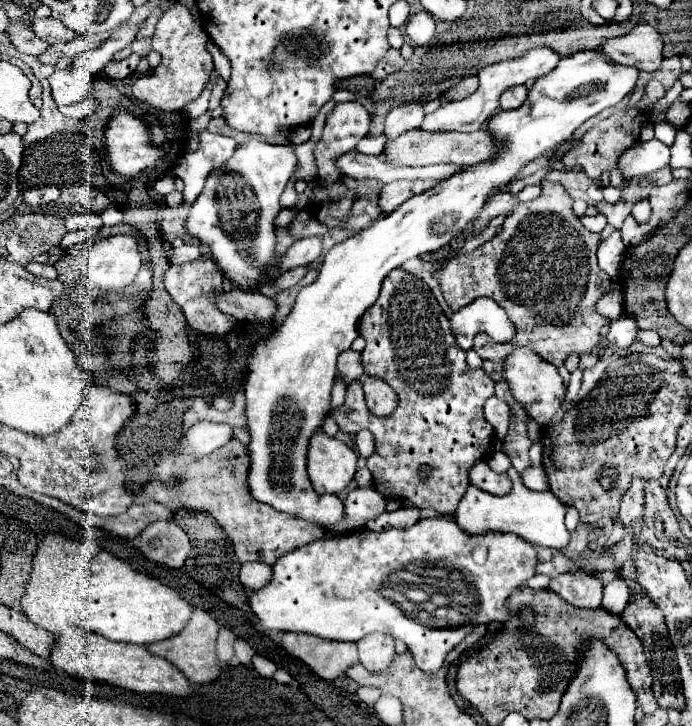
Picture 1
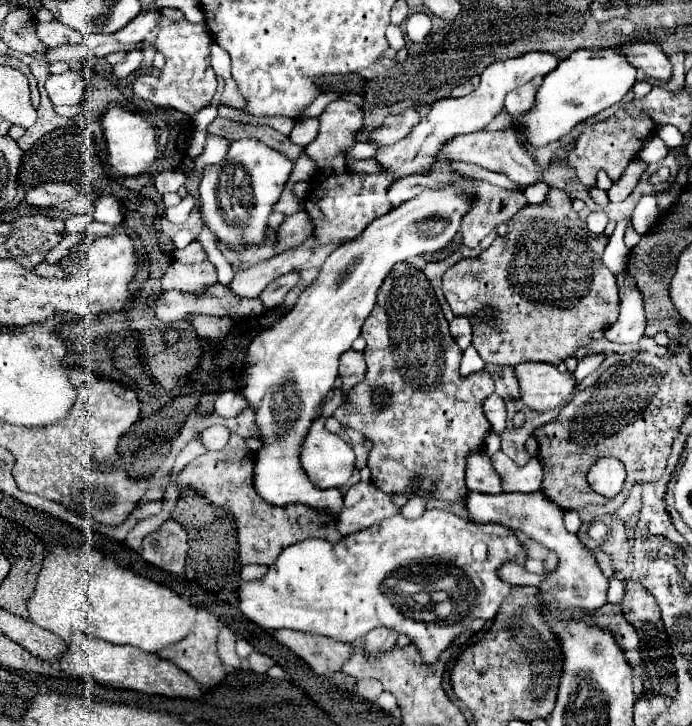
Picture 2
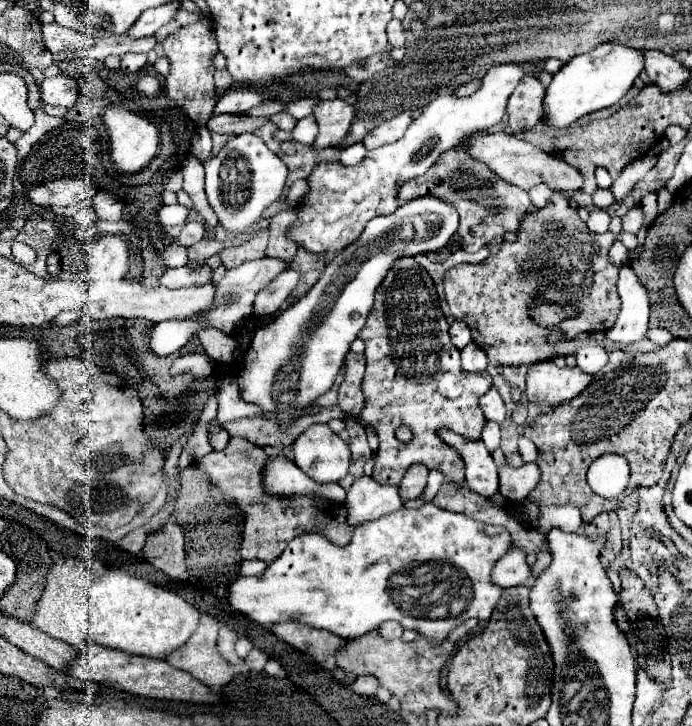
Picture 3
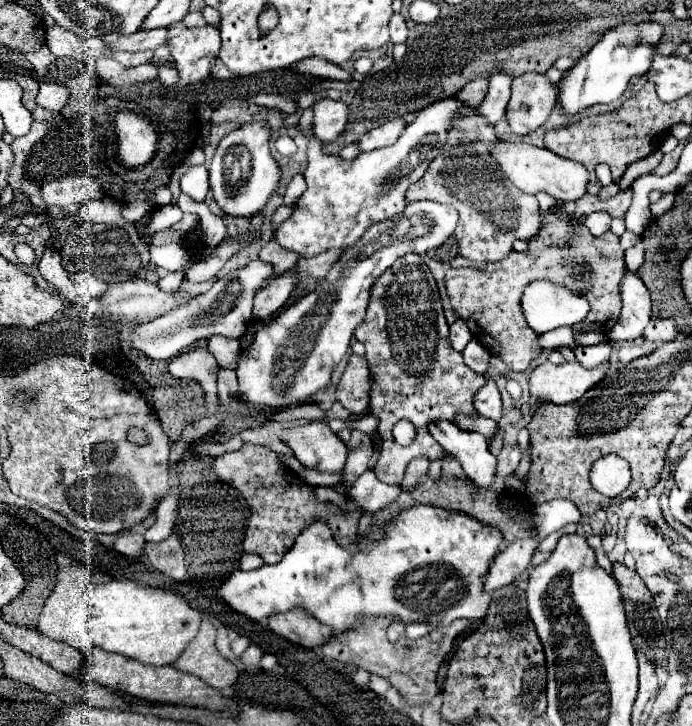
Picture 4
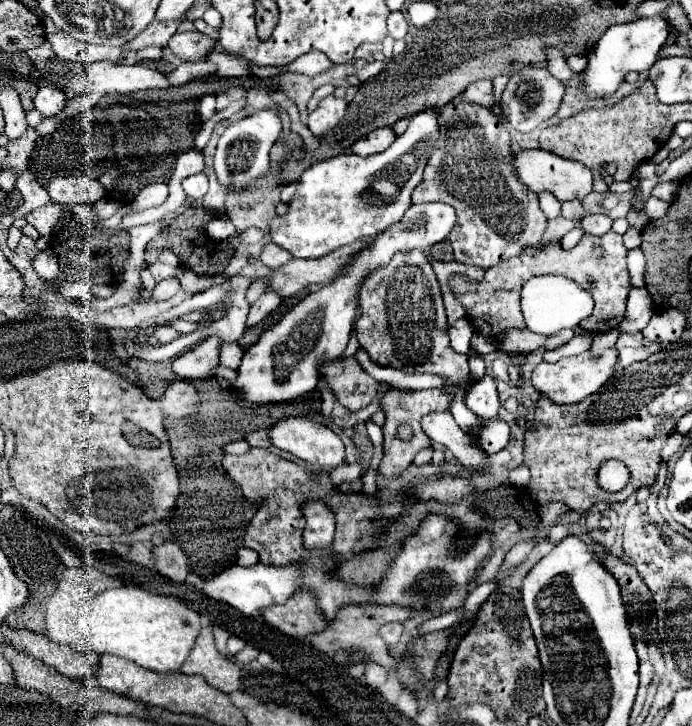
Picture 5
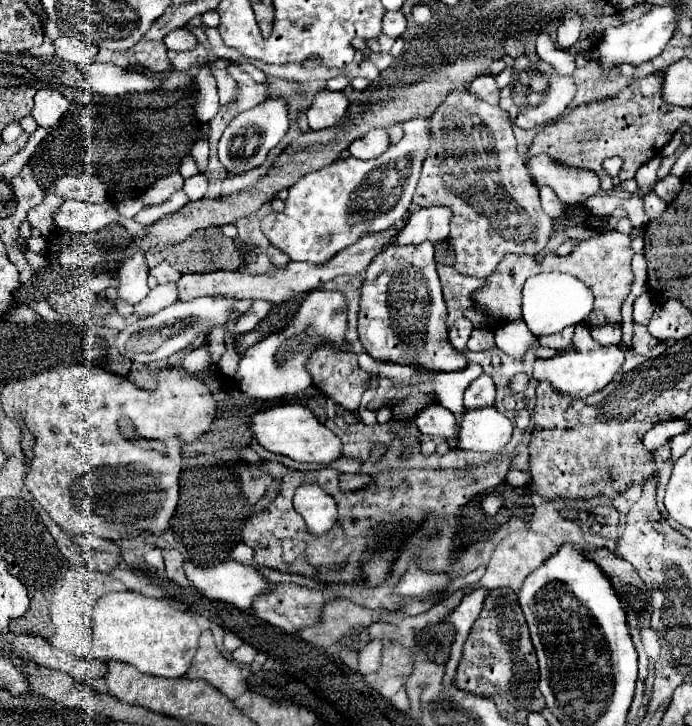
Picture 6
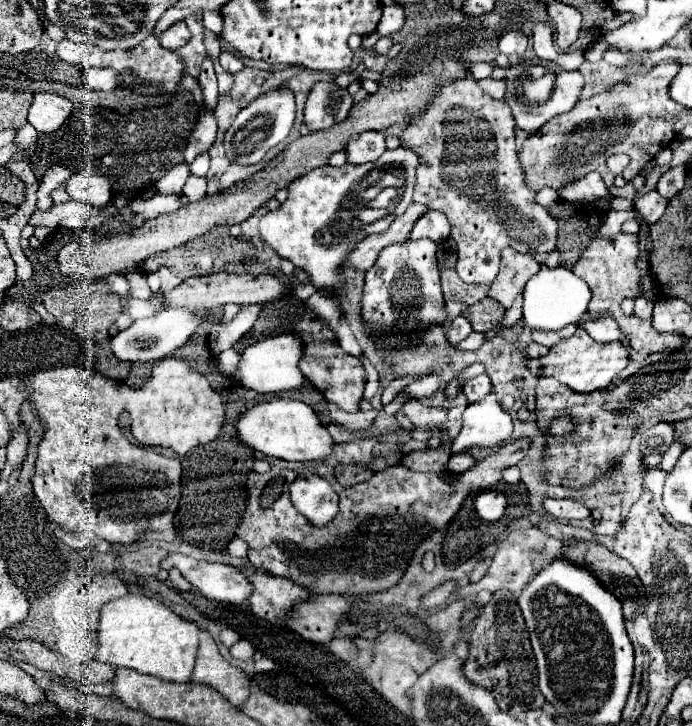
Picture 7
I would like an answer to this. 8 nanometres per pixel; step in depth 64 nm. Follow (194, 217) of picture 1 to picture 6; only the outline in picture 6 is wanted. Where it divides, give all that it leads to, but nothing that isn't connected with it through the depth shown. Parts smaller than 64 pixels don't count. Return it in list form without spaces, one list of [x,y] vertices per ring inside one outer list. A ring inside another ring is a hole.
[[[272,98],[256,104],[254,108],[248,108],[240,112],[224,130],[220,138],[220,162],[228,172],[248,172],[252,168],[258,168],[268,152],[284,138],[284,134],[290,128],[290,118],[288,118],[288,102],[282,98]]]

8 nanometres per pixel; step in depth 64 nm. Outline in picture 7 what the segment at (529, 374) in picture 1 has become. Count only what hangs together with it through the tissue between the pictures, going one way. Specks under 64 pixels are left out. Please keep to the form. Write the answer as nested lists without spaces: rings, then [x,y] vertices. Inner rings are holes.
[[[576,328],[576,332],[568,340],[554,344],[550,348],[550,354],[540,358],[540,372],[542,372],[542,376],[552,376],[552,378],[560,380],[562,384],[574,388],[576,392],[594,392],[594,390],[606,388],[628,366],[628,360],[630,360],[628,350],[620,340],[608,342],[608,344],[598,344],[582,328]],[[588,378],[594,382],[594,386],[590,390],[582,388],[582,384],[588,384]]]

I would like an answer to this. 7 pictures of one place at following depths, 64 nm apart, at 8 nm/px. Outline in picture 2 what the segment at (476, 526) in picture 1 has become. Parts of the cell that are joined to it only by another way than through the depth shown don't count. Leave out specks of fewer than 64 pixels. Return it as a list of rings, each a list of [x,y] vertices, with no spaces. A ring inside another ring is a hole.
[[[470,492],[468,512],[476,522],[498,522],[502,526],[522,530],[530,538],[542,542],[544,546],[548,546],[550,550],[558,554],[558,566],[536,588],[536,598],[542,608],[546,610],[568,608],[568,610],[584,610],[586,614],[592,614],[596,612],[596,608],[602,606],[602,600],[608,600],[606,598],[608,578],[602,574],[600,566],[596,564],[594,552],[588,550],[576,534],[570,534],[564,528],[562,524],[564,510],[552,508],[552,504],[548,504],[548,500],[540,496],[540,492],[536,494],[498,494],[498,496]]]

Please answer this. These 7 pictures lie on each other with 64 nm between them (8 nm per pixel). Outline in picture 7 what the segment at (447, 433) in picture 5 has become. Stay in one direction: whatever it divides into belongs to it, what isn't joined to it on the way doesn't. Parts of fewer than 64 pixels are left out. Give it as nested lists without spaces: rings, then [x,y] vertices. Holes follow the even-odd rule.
[[[406,398],[400,412],[404,416],[410,418],[410,422],[418,428],[430,428],[430,426],[444,426],[444,420],[446,420],[446,412],[444,410],[438,410],[438,408],[426,408],[422,404],[418,404],[416,398]]]

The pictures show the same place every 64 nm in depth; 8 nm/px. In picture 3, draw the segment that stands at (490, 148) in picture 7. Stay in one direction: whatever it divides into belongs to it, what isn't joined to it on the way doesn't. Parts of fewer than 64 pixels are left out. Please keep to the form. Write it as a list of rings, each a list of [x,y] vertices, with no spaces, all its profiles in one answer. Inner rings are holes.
[[[452,148],[444,152],[424,176],[404,184],[404,188],[400,188],[400,204],[418,196],[436,196],[452,204],[460,214],[458,234],[462,236],[462,248],[466,252],[478,252],[482,246],[488,246],[490,252],[496,254],[504,242],[504,236],[508,232],[516,234],[524,216],[536,212],[536,206],[530,202],[528,192],[504,182],[496,172],[480,160],[468,156],[464,150],[466,148]]]

